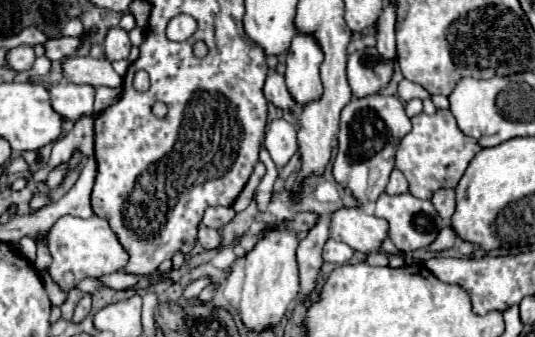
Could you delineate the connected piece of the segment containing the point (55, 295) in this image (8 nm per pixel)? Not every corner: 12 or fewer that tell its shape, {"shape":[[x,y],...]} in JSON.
{"shape":[[42,272],[52,306],[62,306],[68,300],[68,292]]}

